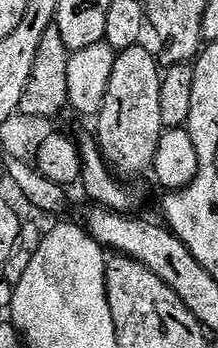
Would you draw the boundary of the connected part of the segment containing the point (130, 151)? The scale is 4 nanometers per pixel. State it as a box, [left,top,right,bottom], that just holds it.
[96,45,164,176]

